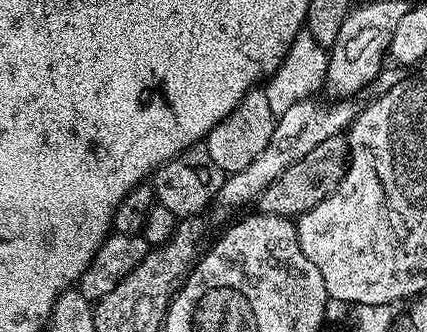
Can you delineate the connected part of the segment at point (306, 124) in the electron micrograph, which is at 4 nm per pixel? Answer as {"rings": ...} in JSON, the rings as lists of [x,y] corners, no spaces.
{"rings":[[[312,98],[312,99],[307,99],[303,100],[301,102],[297,102],[295,106],[291,107],[291,110],[286,110],[283,112],[283,114],[279,117],[276,117],[275,123],[273,125],[273,133],[271,134],[271,142],[267,142],[267,147],[264,148],[260,152],[259,155],[257,155],[251,163],[247,166],[243,166],[243,170],[239,170],[238,172],[231,172],[228,173],[225,177],[225,181],[223,182],[223,186],[219,186],[219,194],[217,195],[217,199],[213,201],[211,205],[211,213],[213,212],[213,216],[217,220],[225,220],[228,221],[230,217],[228,218],[229,215],[232,214],[232,212],[237,212],[240,213],[242,210],[240,208],[245,208],[248,206],[248,204],[252,205],[254,201],[256,201],[257,197],[260,196],[261,192],[263,190],[267,190],[267,186],[271,186],[271,182],[275,182],[275,178],[279,178],[282,176],[282,174],[285,173],[287,170],[287,166],[295,166],[295,162],[299,162],[299,158],[305,158],[308,153],[310,153],[311,150],[315,149],[315,146],[319,145],[319,142],[324,142],[326,141],[327,138],[331,137],[331,135],[339,135],[341,133],[344,133],[346,129],[348,129],[349,125],[352,124],[353,119],[357,117],[357,113],[359,111],[358,105],[353,105],[351,101],[349,100],[337,100],[334,102],[334,104],[324,104],[323,101],[321,101],[321,98]]]}

